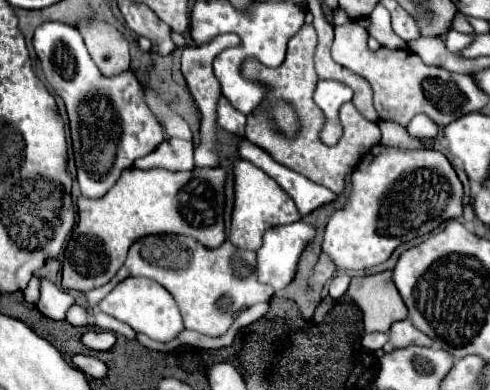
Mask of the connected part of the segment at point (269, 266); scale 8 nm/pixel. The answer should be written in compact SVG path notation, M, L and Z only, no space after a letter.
M296 221L290 225L278 225L268 229L264 233L264 245L258 249L258 279L262 283L272 285L276 291L290 285L290 281L296 275L300 255L308 247L308 243L314 241L314 237L316 237L316 227L306 221Z

